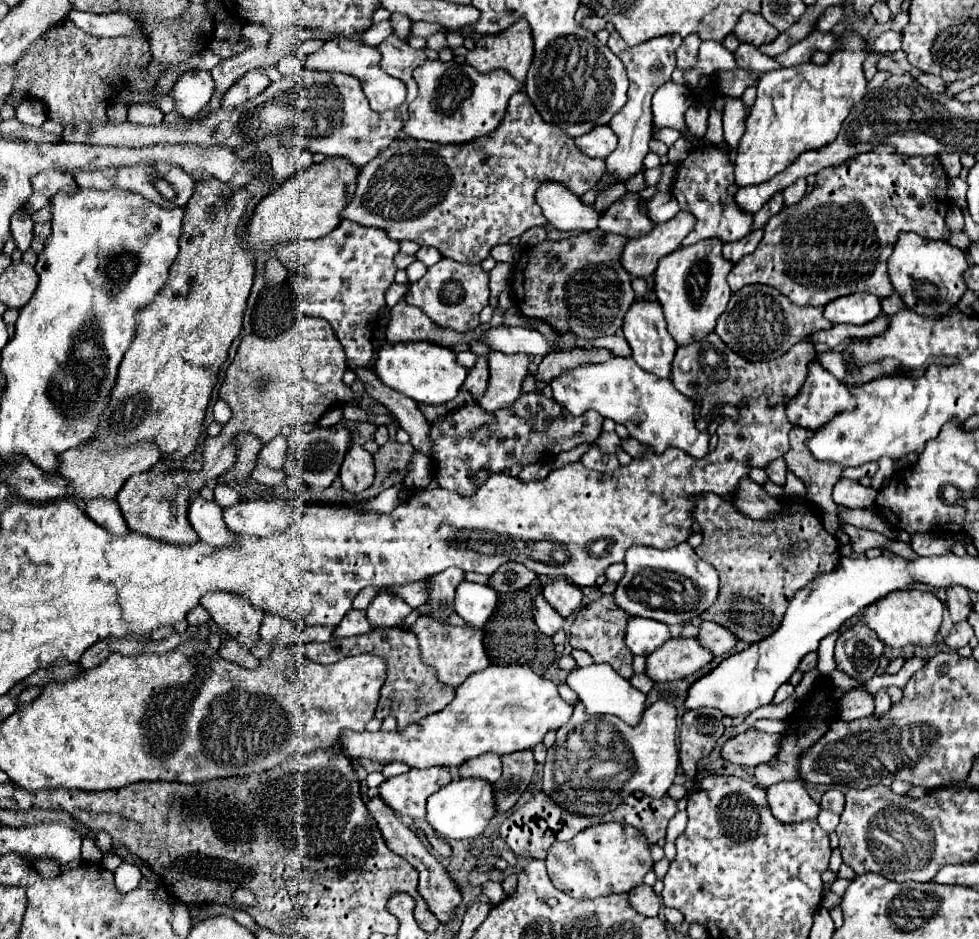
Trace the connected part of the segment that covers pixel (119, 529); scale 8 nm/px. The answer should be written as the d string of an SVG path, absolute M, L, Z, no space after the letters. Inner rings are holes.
M89 500L85 502L85 514L113 536L125 536L125 532L129 530L115 500Z

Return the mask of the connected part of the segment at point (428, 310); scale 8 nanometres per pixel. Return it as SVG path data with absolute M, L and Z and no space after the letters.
M443 258L427 268L427 274L411 284L405 302L421 308L435 324L447 326L455 332L469 332L479 326L479 312L489 304L489 274L477 264L457 264Z

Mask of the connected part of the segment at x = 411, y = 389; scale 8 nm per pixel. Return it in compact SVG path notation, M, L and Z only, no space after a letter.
M429 342L385 344L379 350L379 358L375 362L375 374L383 384L423 404L445 404L453 400L463 386L467 372L469 370L457 362L457 356L449 348L441 348Z

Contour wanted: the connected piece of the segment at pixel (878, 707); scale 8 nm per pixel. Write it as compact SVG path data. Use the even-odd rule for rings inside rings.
M881 689L875 694L875 710L874 714L884 714L891 708L891 699L886 689Z

